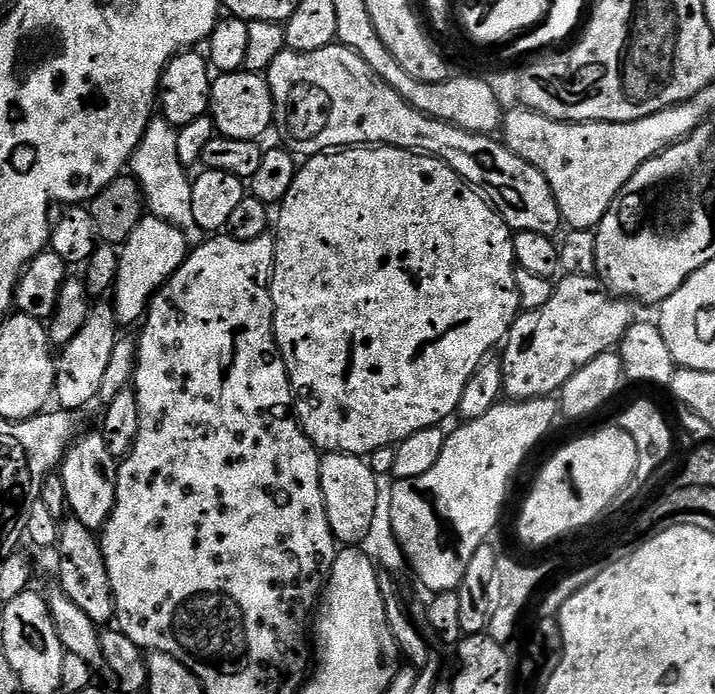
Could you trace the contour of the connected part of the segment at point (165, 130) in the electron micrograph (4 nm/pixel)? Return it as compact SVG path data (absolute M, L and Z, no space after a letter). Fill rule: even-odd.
M153 118L146 126L142 134L142 140L134 150L130 161L130 172L137 184L140 186L140 193L144 196L144 207L151 215L158 217L162 222L170 222L182 234L189 246L203 244L206 234L194 222L194 202L192 201L192 180L188 176L189 169L178 158L178 129L170 121L163 118Z

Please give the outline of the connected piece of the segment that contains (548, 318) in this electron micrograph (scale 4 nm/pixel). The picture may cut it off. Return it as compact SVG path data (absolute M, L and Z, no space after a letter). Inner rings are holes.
M561 275L552 289L552 297L549 301L539 306L538 309L521 311L508 331L506 343L503 345L504 356L502 355L503 395L509 401L515 402L517 400L539 400L559 393L564 383L578 370L582 370L582 366L586 366L604 352L613 351L619 345L626 330L634 322L632 308L633 305L629 301L607 292L595 275Z

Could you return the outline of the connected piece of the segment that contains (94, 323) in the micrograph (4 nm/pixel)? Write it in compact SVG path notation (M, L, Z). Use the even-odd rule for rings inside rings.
M93 303L88 309L88 317L82 326L82 330L78 330L78 334L74 334L74 338L70 338L68 344L63 345L59 349L56 356L56 377L54 378L54 400L63 411L79 413L80 408L84 408L93 399L99 397L99 386L102 378L106 373L106 366L110 363L110 356L114 351L114 346L118 339L118 325L116 322L116 310L111 303L104 304Z

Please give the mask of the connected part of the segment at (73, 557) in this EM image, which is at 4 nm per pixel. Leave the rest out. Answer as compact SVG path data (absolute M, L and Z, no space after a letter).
M68 518L58 528L58 549L60 548L59 591L64 593L78 610L82 610L97 626L104 626L113 619L116 602L112 599L112 587L106 574L106 566L100 550L100 541L93 529L82 526L74 518Z

